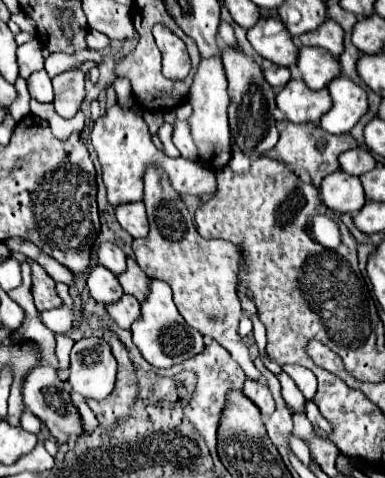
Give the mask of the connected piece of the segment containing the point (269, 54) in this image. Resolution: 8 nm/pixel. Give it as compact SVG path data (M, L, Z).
M259 19L255 27L247 31L247 39L263 59L269 59L275 65L285 65L285 67L291 67L295 63L297 47L293 45L289 31L281 27L279 21L277 21L277 31L269 33L265 31L265 19Z

